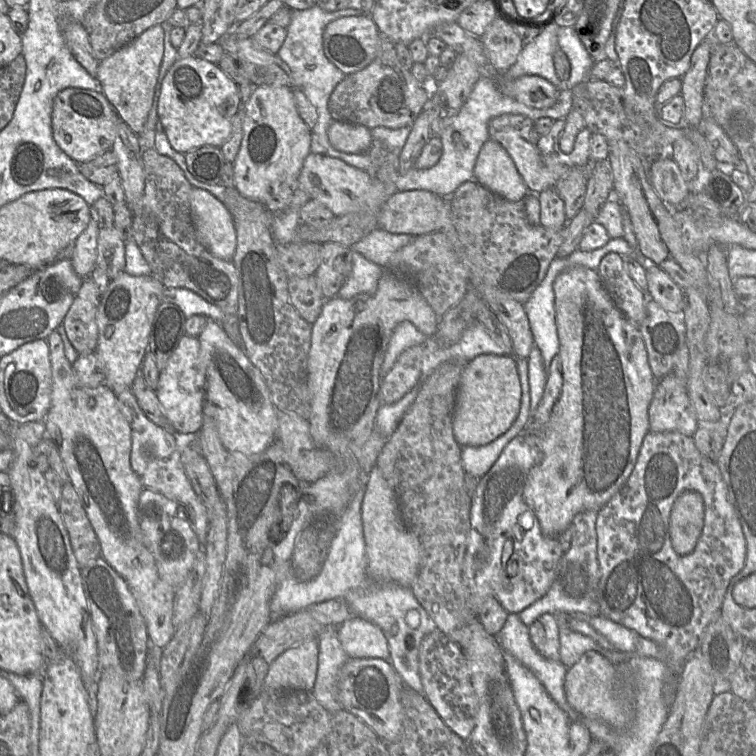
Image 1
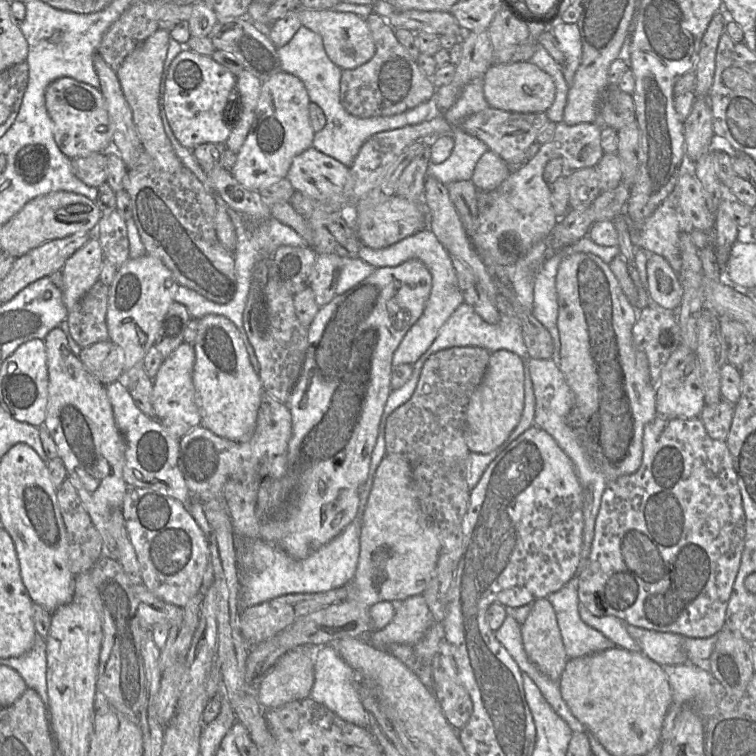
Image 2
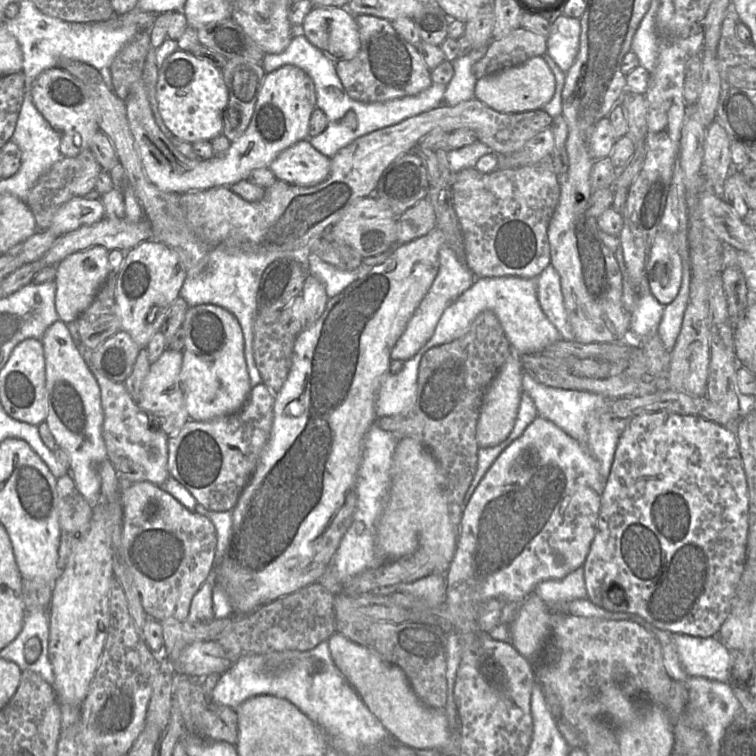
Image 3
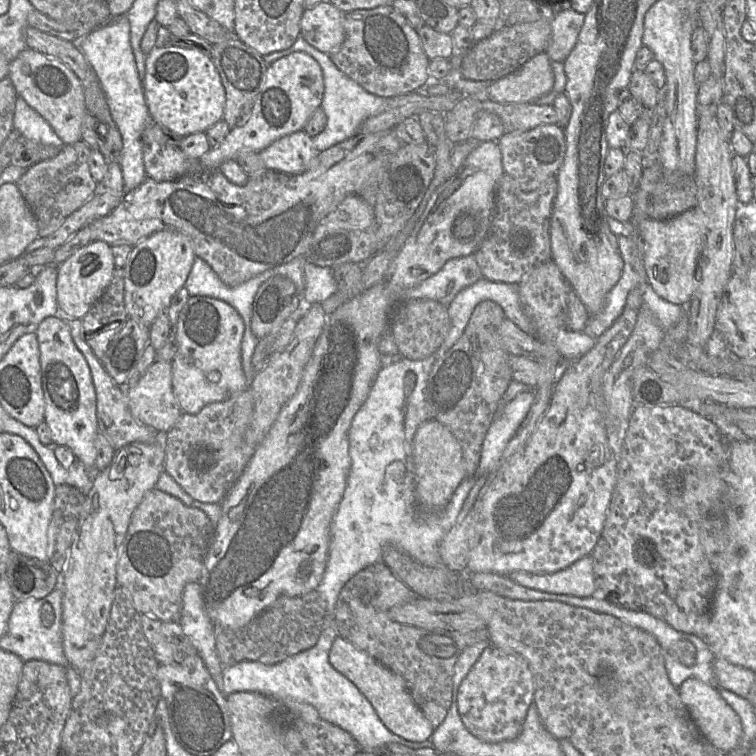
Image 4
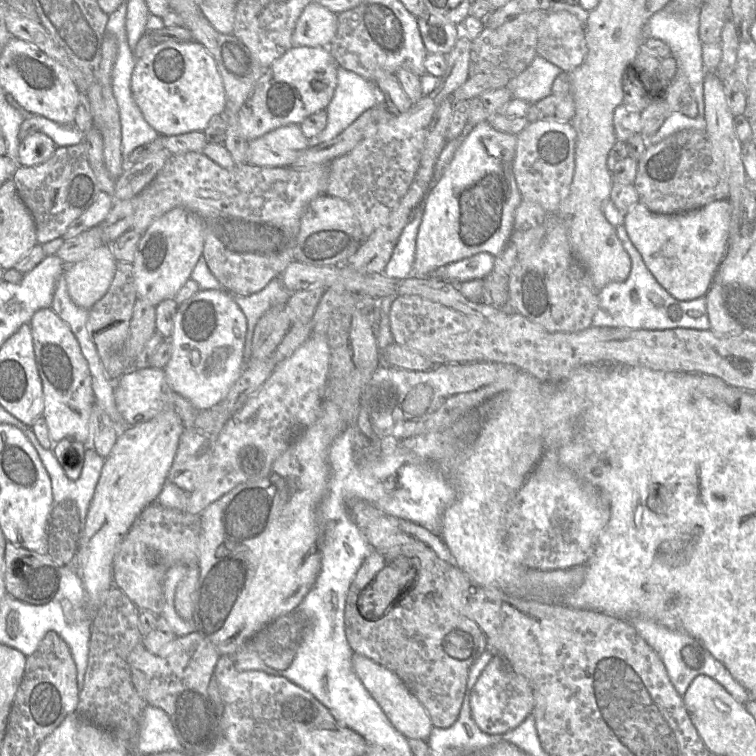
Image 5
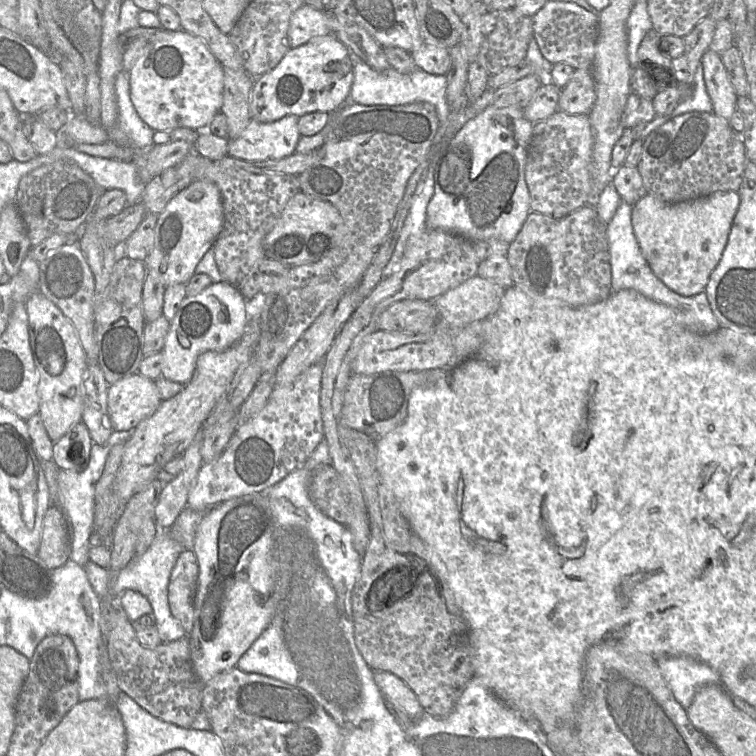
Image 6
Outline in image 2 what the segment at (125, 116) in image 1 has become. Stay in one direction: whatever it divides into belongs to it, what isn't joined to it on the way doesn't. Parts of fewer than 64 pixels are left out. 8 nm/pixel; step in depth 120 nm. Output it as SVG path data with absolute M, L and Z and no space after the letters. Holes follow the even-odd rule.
M158 29L126 57L120 69L116 72L116 76L120 82L123 95L131 109L133 123L144 150L161 170L175 173L184 166L165 134L158 108L159 85L169 39L168 31Z

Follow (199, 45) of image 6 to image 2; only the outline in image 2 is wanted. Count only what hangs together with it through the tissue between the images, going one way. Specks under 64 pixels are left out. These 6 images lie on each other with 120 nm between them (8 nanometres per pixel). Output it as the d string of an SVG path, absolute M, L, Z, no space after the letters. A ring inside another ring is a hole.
M183 47L169 66L164 89L164 111L168 124L185 148L193 150L206 143L224 144L228 139L232 119L238 109L230 115L225 109L236 93L236 76L211 57L197 54Z

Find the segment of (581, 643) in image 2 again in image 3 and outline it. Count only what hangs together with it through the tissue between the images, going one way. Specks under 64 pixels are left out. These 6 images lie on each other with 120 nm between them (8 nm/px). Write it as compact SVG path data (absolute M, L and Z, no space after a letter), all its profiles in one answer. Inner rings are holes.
M579 567L564 578L544 580L534 590L552 611L563 611L563 606L575 599L586 599L587 590L584 579L584 568Z

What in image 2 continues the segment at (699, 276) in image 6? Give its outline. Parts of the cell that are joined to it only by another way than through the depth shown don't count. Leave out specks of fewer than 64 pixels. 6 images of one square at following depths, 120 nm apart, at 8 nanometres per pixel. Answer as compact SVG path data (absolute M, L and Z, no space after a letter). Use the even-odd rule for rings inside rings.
M653 253L648 255L647 279L651 300L667 310L678 310L684 290L678 273L664 257Z

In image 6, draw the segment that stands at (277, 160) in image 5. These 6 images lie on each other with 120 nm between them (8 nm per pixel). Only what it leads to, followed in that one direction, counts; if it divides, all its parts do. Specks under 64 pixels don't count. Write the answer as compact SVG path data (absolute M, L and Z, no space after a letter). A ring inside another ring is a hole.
M298 116L262 123L251 119L243 133L228 142L228 155L249 162L280 159L296 153L301 137Z

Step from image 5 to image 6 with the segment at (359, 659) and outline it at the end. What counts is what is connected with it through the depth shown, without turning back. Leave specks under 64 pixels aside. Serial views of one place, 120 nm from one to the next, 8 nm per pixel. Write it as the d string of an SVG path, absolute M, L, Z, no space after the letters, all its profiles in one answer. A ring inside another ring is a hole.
M374 670L374 680L385 699L404 710L413 721L417 721L424 714L427 714L424 713L415 693L396 675L386 671Z

